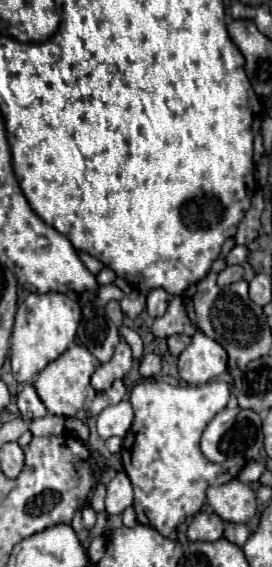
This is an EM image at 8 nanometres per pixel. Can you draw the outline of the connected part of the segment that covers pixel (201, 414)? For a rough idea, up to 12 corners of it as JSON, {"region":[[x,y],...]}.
{"region":[[144,380],[120,458],[168,538],[240,466],[198,448],[228,384]]}

